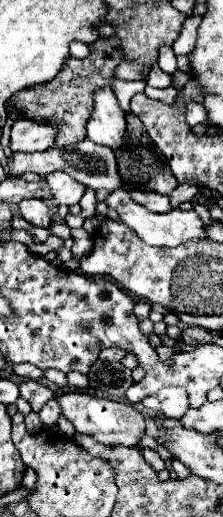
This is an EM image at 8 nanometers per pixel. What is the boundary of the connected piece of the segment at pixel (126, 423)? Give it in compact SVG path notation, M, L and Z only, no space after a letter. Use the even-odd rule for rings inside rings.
M66 391L58 397L58 403L62 407L62 413L66 415L66 419L74 425L78 433L86 433L104 445L136 447L138 441L144 437L142 413L126 403L112 401L112 399L100 399L100 397L82 393L82 391Z

